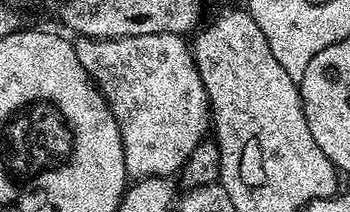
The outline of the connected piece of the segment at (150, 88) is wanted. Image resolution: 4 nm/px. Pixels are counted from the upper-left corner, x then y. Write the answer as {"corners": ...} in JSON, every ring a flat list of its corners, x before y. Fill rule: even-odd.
{"corners":[[142,34,138,38,118,38,117,40,75,41,78,62,91,76,93,84,108,102,108,109,118,122,122,134,126,170,129,177,147,176,171,177,171,172,179,173,194,154,200,143,210,132,210,109,208,95,200,81,200,71,196,59,192,57,190,44,184,36,166,34]]}

